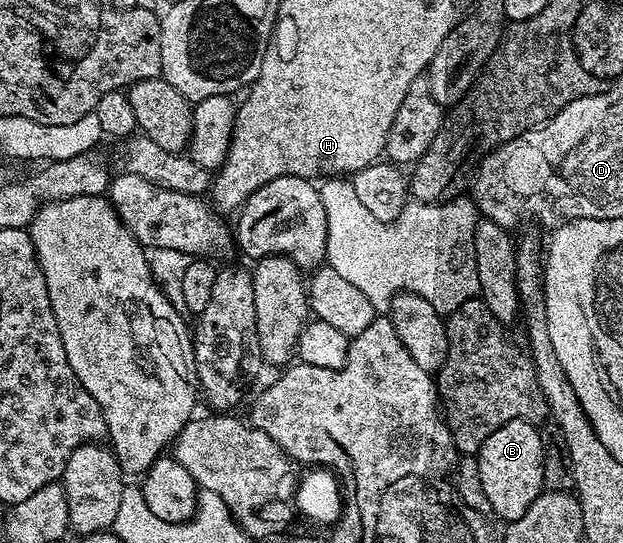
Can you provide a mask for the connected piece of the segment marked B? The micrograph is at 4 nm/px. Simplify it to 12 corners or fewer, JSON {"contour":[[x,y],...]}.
{"contour":[[513,419],[476,458],[488,505],[522,517],[544,490],[535,424]]}

